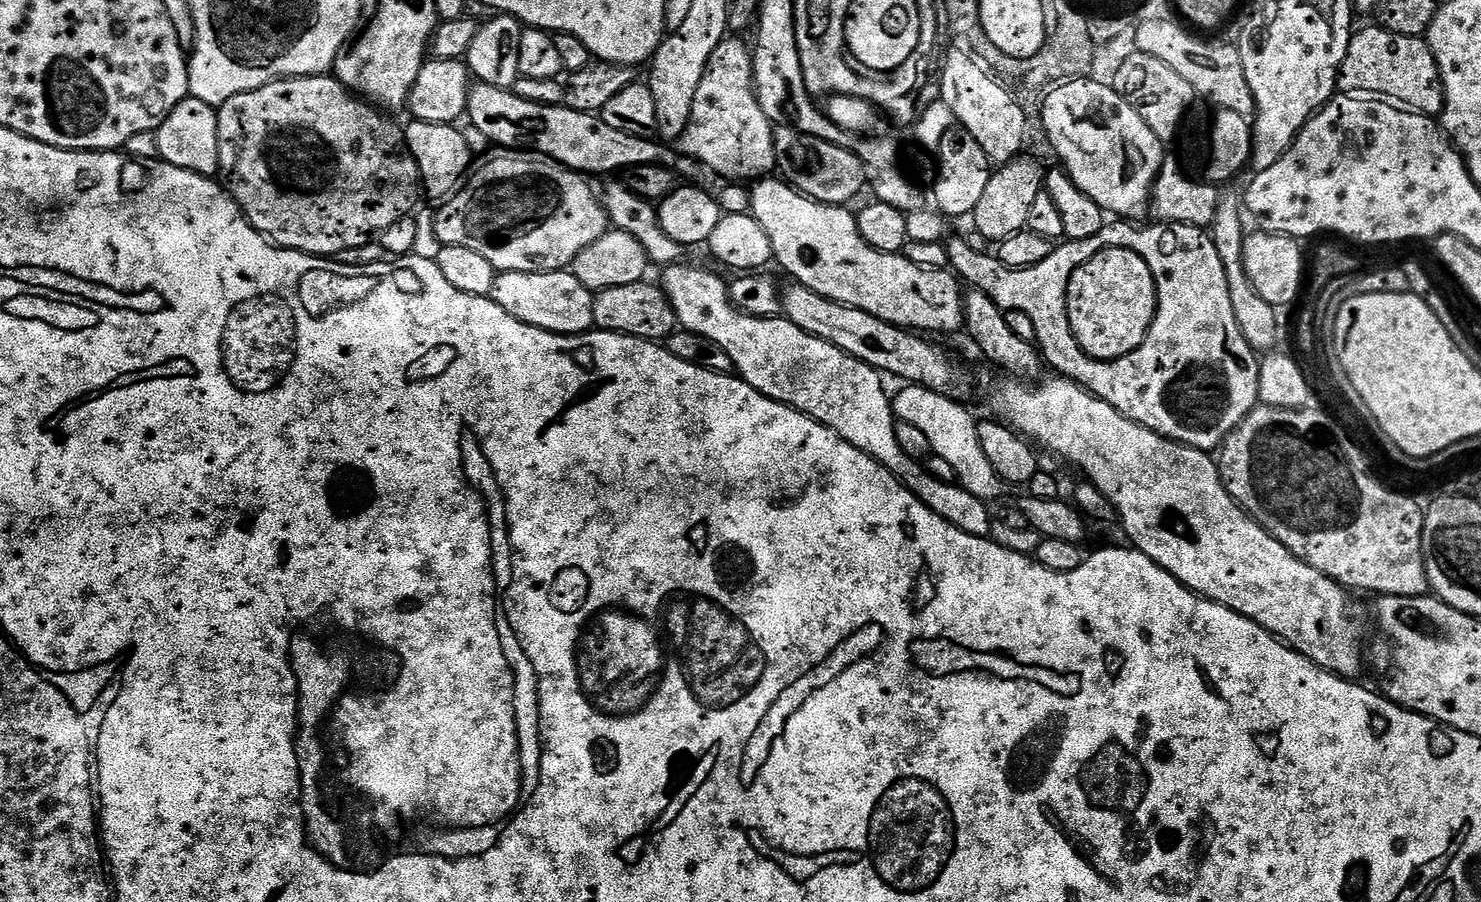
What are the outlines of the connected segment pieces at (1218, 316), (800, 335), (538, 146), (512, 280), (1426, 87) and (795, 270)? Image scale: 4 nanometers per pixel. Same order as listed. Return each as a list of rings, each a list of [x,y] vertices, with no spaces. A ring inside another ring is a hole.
[[[1132,222],[1112,223],[1094,238],[1065,239],[1057,243],[1052,253],[1038,262],[1038,266],[1011,268],[991,251],[978,253],[970,250],[964,238],[947,241],[948,263],[951,271],[965,285],[972,284],[968,286],[985,292],[999,308],[1030,314],[1043,363],[1047,367],[1049,364],[1057,368],[1060,371],[1057,373],[1063,379],[1074,381],[1102,402],[1114,406],[1114,410],[1126,418],[1154,430],[1167,440],[1177,440],[1188,448],[1215,453],[1224,439],[1258,407],[1260,399],[1260,360],[1246,338],[1242,338],[1242,330],[1238,330],[1238,318],[1234,318],[1234,306],[1230,303],[1230,286],[1226,282],[1222,258],[1211,235],[1202,228],[1171,222],[1156,222],[1153,228],[1135,228]],[[1112,247],[1136,251],[1145,260],[1157,286],[1157,310],[1148,337],[1140,348],[1118,360],[1095,360],[1078,344],[1071,329],[1070,316],[1067,314],[1067,290],[1076,268],[1090,262],[1104,248]]]
[[[667,267],[663,271],[665,274],[664,281],[662,281],[663,290],[668,295],[668,301],[676,315],[676,323],[683,331],[693,332],[695,336],[714,342],[714,346],[718,346],[730,358],[735,375],[750,386],[754,386],[754,390],[766,394],[766,398],[790,406],[814,418],[818,423],[825,424],[826,427],[838,433],[843,440],[850,442],[850,446],[874,458],[883,468],[890,470],[894,478],[901,480],[926,507],[934,510],[934,514],[958,526],[962,534],[991,537],[994,512],[989,501],[974,498],[974,494],[970,494],[970,490],[961,488],[959,483],[938,482],[938,478],[931,476],[921,461],[911,460],[906,454],[902,454],[902,446],[898,446],[896,437],[898,421],[892,411],[890,392],[888,396],[883,382],[880,381],[883,380],[881,373],[868,364],[863,364],[858,358],[838,350],[838,346],[822,338],[814,338],[806,334],[806,330],[798,330],[798,326],[794,326],[794,322],[790,322],[787,318],[763,320],[748,316],[745,312],[739,312],[732,305],[731,298],[728,297],[728,284],[725,281],[720,281],[712,273],[703,272],[700,268],[684,267]]]
[[[479,82],[471,85],[468,93],[467,119],[471,127],[480,131],[488,139],[489,145],[500,148],[513,148],[516,154],[531,154],[548,162],[555,162],[561,168],[569,168],[585,177],[608,176],[611,172],[620,172],[623,168],[639,170],[650,164],[658,164],[669,168],[677,177],[688,182],[696,182],[702,173],[699,160],[691,155],[679,156],[671,152],[671,147],[657,142],[655,139],[643,140],[630,134],[622,134],[622,130],[614,130],[614,126],[606,126],[599,115],[591,112],[576,112],[567,106],[555,108],[545,104],[535,104],[526,98],[518,98],[515,91],[490,86]]]
[[[571,271],[559,272],[501,272],[494,282],[491,300],[506,314],[535,328],[559,336],[582,336],[593,327],[593,293],[588,291]]]
[[[1382,26],[1375,27],[1364,28],[1361,32],[1359,29],[1353,35],[1344,65],[1340,67],[1339,91],[1344,94],[1367,94],[1372,98],[1387,98],[1422,116],[1439,117],[1444,110],[1444,79],[1440,76],[1440,66],[1430,50],[1427,39],[1394,34]]]
[[[761,178],[751,185],[752,193],[752,210],[751,216],[758,222],[758,226],[762,226],[762,230],[766,230],[766,234],[770,234],[770,246],[772,247],[772,259],[778,265],[781,264],[786,271],[792,275],[791,279],[797,284],[806,286],[810,290],[814,290],[820,296],[830,298],[839,304],[845,304],[851,308],[858,310],[866,310],[866,314],[874,314],[874,318],[882,318],[882,322],[892,324],[895,328],[907,328],[915,330],[920,334],[932,334],[928,332],[956,332],[965,327],[964,321],[964,298],[965,293],[960,292],[962,284],[959,279],[951,271],[948,270],[933,270],[923,268],[922,266],[914,266],[914,262],[910,262],[907,255],[897,254],[895,252],[879,252],[874,250],[866,242],[866,238],[862,238],[862,234],[858,230],[858,222],[853,213],[848,213],[847,207],[839,204],[819,204],[816,200],[812,200],[809,196],[803,196],[801,192],[797,192],[791,184],[780,178]]]

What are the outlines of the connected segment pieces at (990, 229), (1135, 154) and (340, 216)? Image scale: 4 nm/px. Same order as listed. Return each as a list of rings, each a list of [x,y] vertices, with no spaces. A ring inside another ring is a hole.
[[[1021,154],[1011,163],[999,165],[986,186],[986,194],[982,194],[982,202],[978,202],[974,213],[974,230],[989,242],[1003,242],[1014,234],[1025,231],[1030,210],[1033,209],[1038,194],[1045,191],[1045,165],[1040,165],[1034,157],[1028,155]]]
[[[1085,78],[1083,80],[1074,80],[1065,82],[1057,86],[1053,92],[1048,93],[1044,104],[1044,132],[1048,135],[1048,140],[1052,143],[1052,148],[1056,151],[1056,156],[1059,163],[1062,165],[1065,172],[1068,173],[1073,182],[1080,190],[1090,198],[1094,198],[1094,202],[1098,202],[1098,206],[1104,209],[1105,213],[1114,215],[1116,218],[1136,218],[1132,216],[1140,216],[1150,208],[1150,201],[1152,198],[1152,188],[1156,185],[1156,176],[1160,172],[1166,159],[1166,145],[1158,139],[1154,134],[1154,130],[1150,130],[1150,126],[1146,126],[1146,122],[1142,122],[1142,118],[1138,114],[1138,110],[1134,110],[1134,106],[1130,106],[1128,101],[1124,99],[1123,95],[1115,87],[1109,86],[1107,83],[1101,82],[1095,78]]]
[[[328,74],[271,80],[258,90],[238,94],[219,105],[216,113],[218,118],[218,158],[220,159],[219,175],[224,176],[223,187],[228,195],[236,201],[241,212],[252,223],[253,228],[278,248],[305,252],[307,256],[334,258],[339,252],[354,250],[358,246],[373,243],[383,232],[390,230],[390,226],[394,226],[394,222],[398,222],[413,211],[412,203],[416,200],[416,188],[418,192],[421,187],[420,171],[404,140],[401,125],[391,124],[384,116],[387,115],[381,114],[373,105],[363,99],[357,98],[339,80]]]

